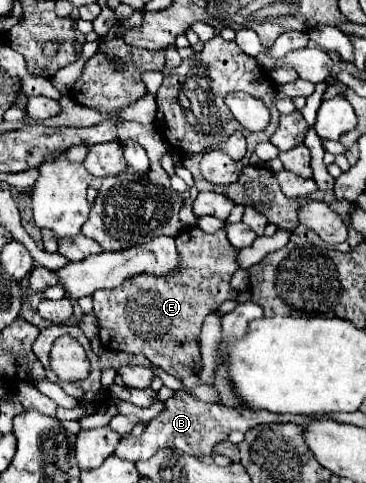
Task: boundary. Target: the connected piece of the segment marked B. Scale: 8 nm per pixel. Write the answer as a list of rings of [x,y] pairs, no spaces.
[[[177,392],[175,398],[167,400],[167,408],[153,418],[147,426],[145,432],[139,438],[133,436],[125,436],[115,454],[137,462],[137,460],[147,460],[153,454],[157,454],[163,448],[179,448],[187,454],[195,454],[195,452],[203,452],[203,454],[211,454],[211,448],[225,440],[227,432],[231,430],[241,430],[247,432],[249,428],[257,426],[257,424],[267,424],[267,422],[295,422],[295,424],[303,424],[305,416],[293,416],[293,414],[271,414],[265,410],[233,410],[233,408],[225,408],[219,404],[205,404],[201,400],[195,400],[193,396],[189,396],[187,392]]]

